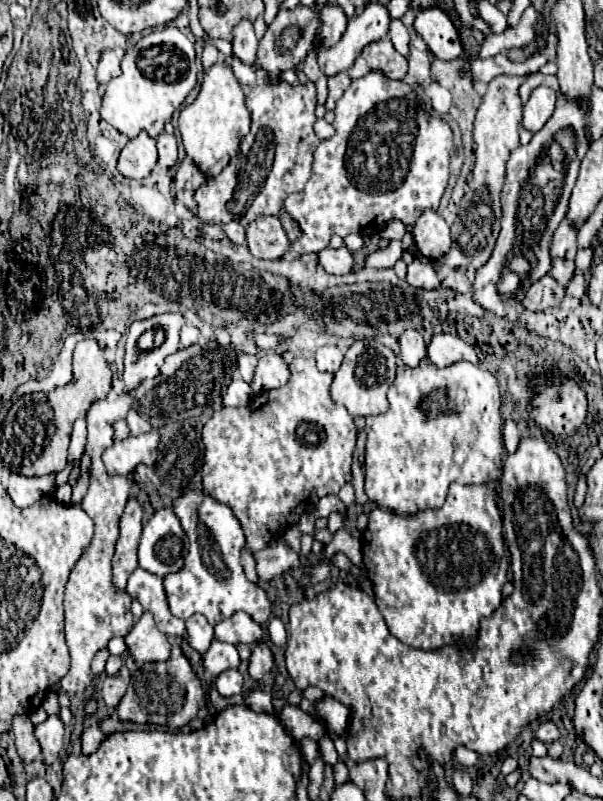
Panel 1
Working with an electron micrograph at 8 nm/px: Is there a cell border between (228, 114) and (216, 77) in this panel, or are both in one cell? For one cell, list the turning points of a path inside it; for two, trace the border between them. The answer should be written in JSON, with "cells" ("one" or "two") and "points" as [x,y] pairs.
{"cells":"one","points":[[226,96]]}

